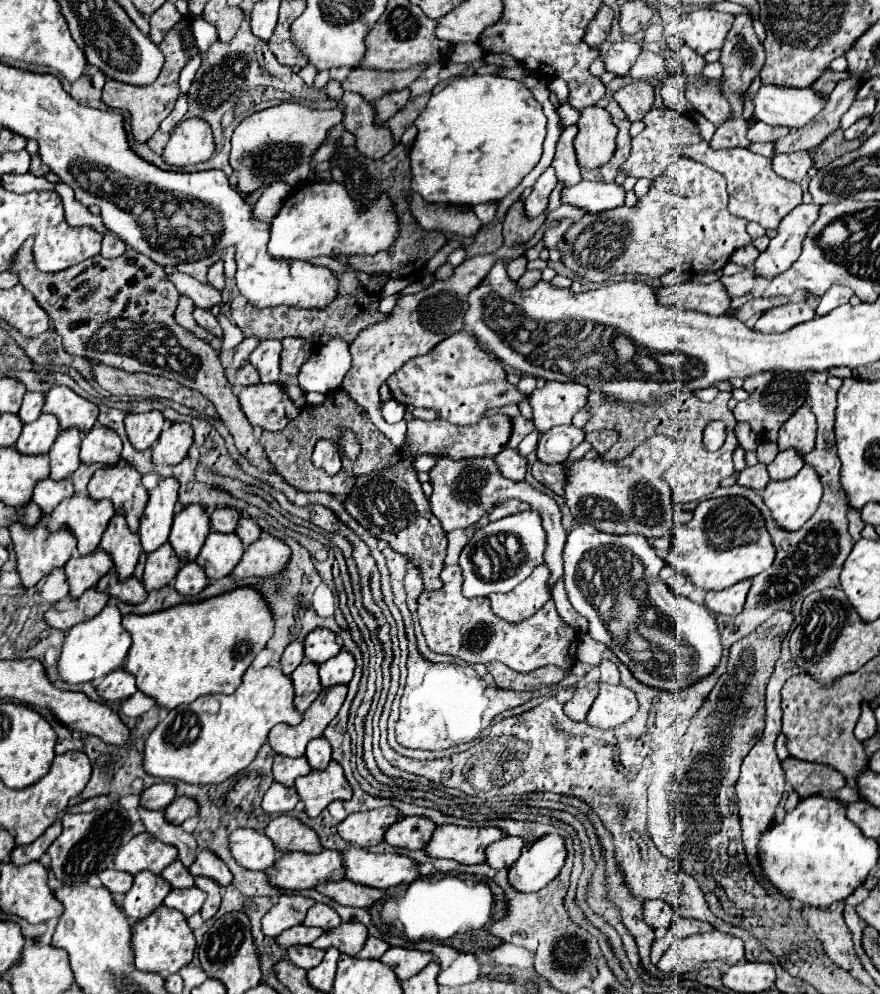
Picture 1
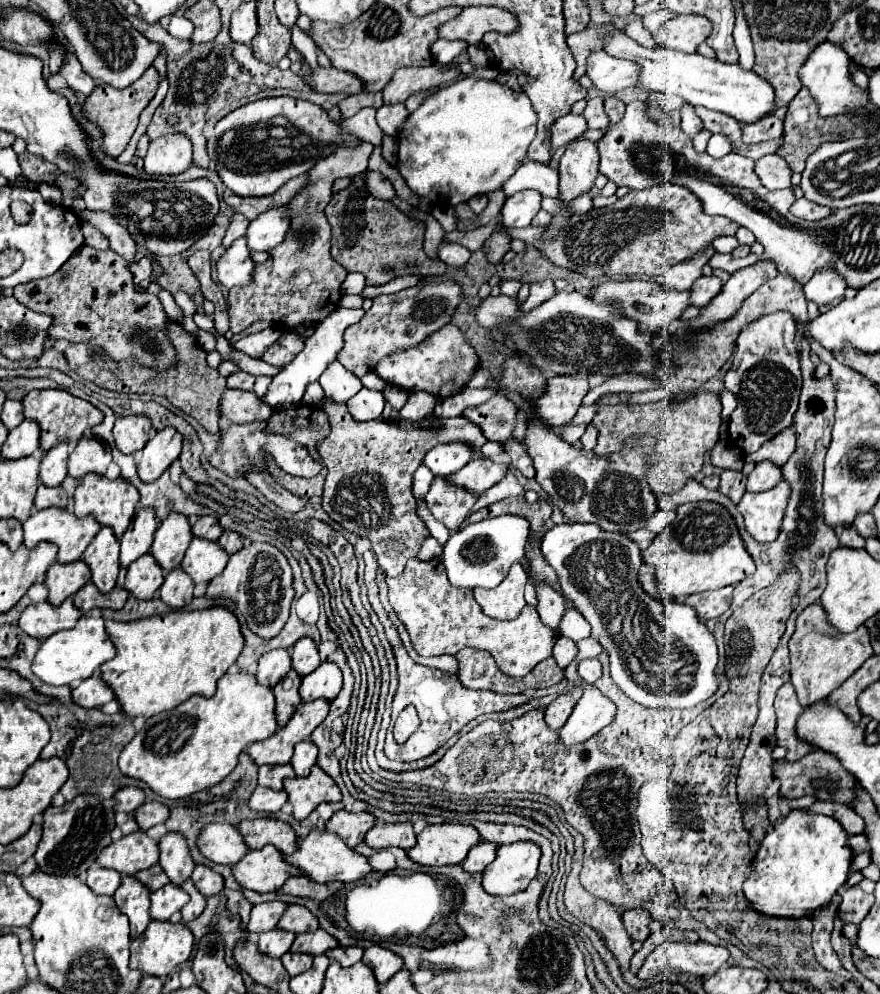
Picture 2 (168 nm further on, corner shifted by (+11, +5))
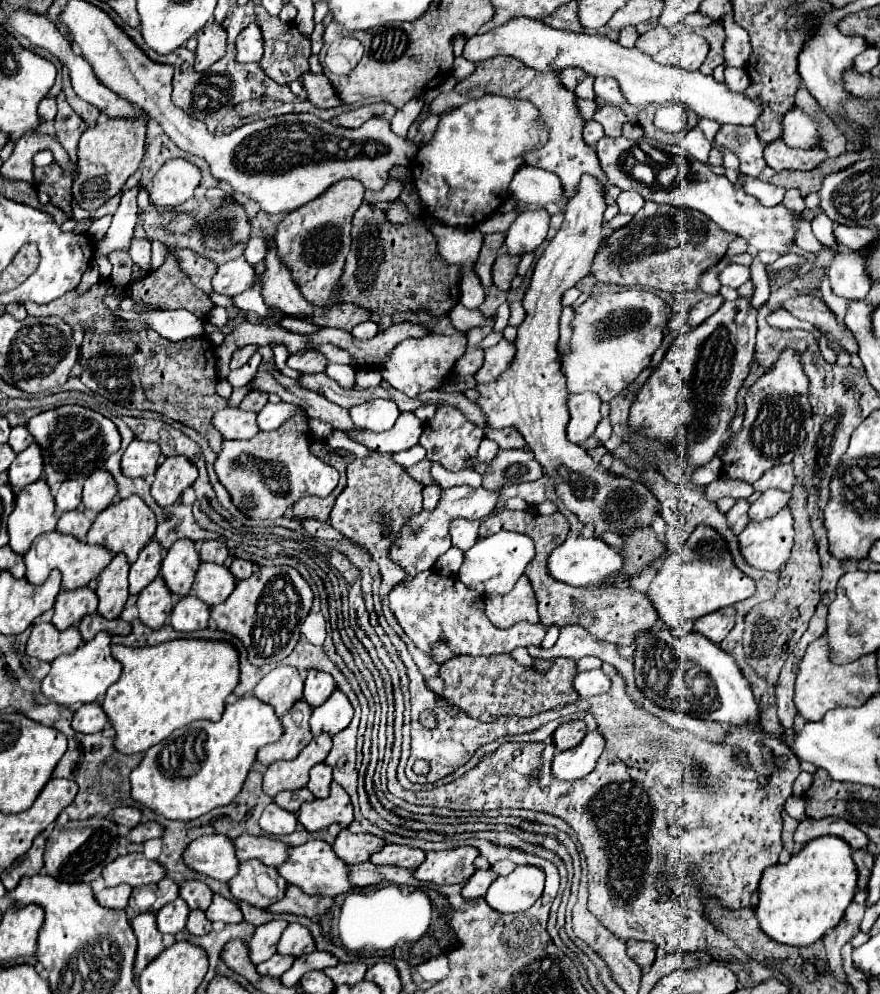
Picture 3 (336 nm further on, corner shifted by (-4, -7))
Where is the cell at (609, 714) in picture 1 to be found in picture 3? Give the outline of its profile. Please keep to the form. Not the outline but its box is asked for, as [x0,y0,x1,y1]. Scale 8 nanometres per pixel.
[551,731,605,781]

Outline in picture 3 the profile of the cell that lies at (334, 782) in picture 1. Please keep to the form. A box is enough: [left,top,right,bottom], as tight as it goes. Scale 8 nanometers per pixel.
[299,783,353,833]

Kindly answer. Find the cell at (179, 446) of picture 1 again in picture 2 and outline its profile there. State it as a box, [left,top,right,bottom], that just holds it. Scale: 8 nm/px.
[138,427,182,483]

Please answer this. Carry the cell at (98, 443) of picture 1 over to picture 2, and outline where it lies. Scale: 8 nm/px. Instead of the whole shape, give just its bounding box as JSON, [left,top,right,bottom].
[68,435,112,479]

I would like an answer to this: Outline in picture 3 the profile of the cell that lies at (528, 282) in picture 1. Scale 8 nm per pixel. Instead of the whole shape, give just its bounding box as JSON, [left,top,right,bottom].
[509,301,525,327]

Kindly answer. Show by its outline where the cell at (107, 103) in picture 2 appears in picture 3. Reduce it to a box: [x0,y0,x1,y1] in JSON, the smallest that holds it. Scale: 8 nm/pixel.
[73,119,145,211]

